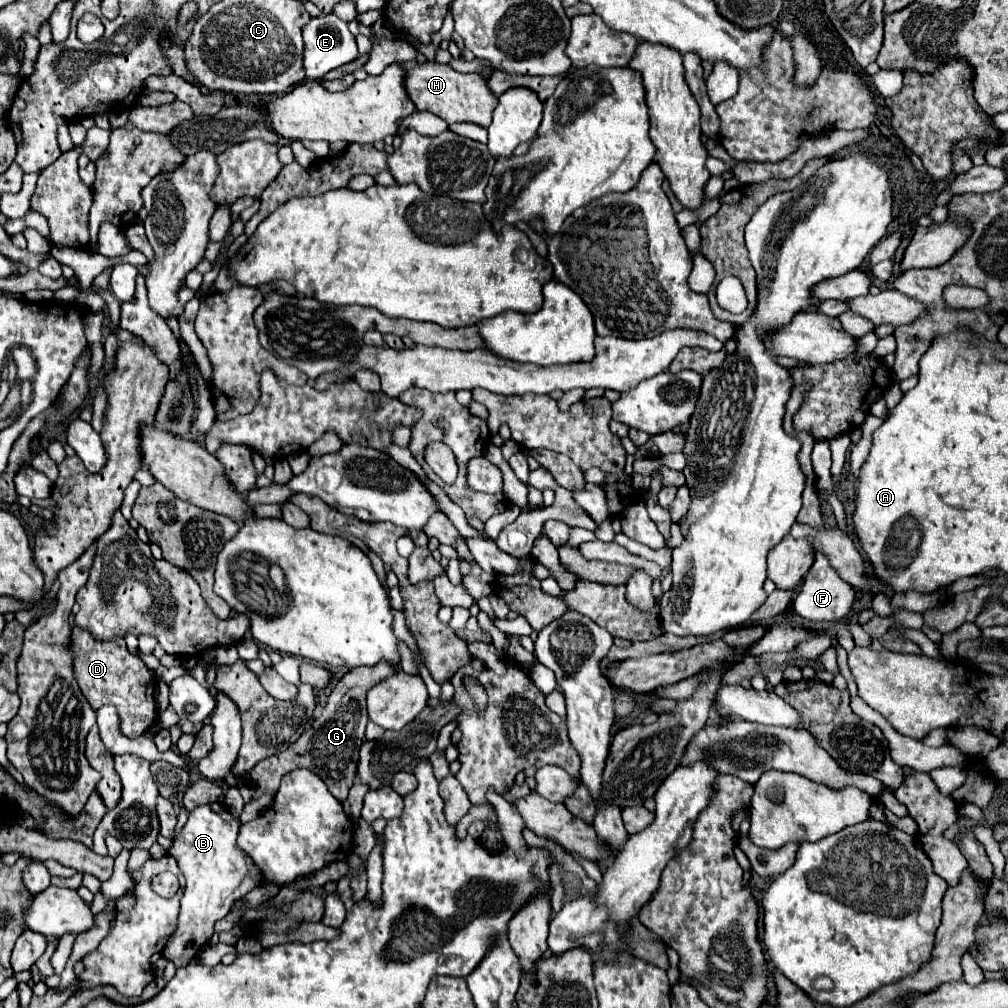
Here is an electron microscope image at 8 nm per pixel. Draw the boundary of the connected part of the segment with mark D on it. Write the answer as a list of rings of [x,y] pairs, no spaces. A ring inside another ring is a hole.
[[[74,626],[72,628],[72,652],[74,652],[74,676],[96,710],[102,704],[112,704],[120,712],[120,728],[124,736],[138,738],[144,734],[156,720],[156,700],[154,700],[154,682],[156,674],[146,664],[128,652],[124,638],[98,640],[88,630]],[[146,680],[148,680],[148,696],[146,696]]]

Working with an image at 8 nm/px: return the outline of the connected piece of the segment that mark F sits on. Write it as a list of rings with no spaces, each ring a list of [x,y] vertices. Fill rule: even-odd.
[[[820,552],[816,554],[816,560],[810,568],[810,572],[804,578],[802,590],[794,600],[794,612],[800,618],[806,620],[816,620],[816,622],[830,622],[830,620],[842,620],[846,618],[846,614],[850,612],[854,602],[854,590],[850,584],[846,584],[838,572],[834,572],[834,568],[830,566],[830,562],[826,560],[826,556],[822,556]]]

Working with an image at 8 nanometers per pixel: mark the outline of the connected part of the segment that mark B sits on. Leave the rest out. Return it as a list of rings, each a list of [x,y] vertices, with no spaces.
[[[198,806],[188,814],[188,822],[178,834],[170,854],[178,860],[178,866],[186,878],[186,888],[180,898],[178,924],[170,940],[166,942],[162,956],[182,968],[198,958],[202,948],[214,934],[214,924],[222,920],[232,906],[244,898],[252,888],[264,886],[262,870],[236,848],[240,820],[226,810],[212,810],[212,806]]]

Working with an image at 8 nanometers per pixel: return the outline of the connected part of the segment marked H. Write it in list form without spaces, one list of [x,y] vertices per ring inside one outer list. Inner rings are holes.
[[[406,62],[402,66],[406,66],[406,90],[416,104],[416,110],[428,110],[448,124],[472,122],[484,128],[490,126],[498,98],[490,92],[486,78],[482,78],[480,74],[460,74],[448,64],[438,62],[426,62],[422,66],[416,62]]]

